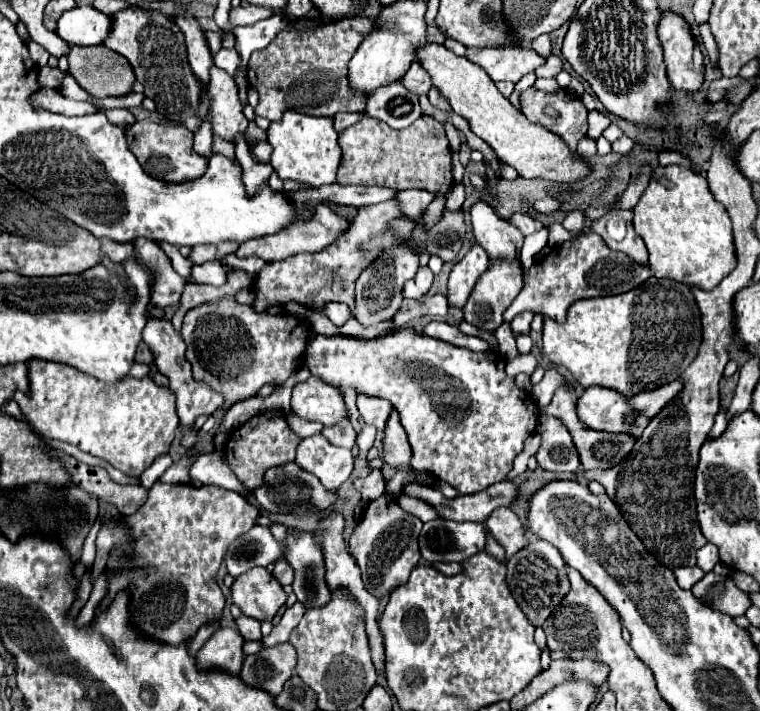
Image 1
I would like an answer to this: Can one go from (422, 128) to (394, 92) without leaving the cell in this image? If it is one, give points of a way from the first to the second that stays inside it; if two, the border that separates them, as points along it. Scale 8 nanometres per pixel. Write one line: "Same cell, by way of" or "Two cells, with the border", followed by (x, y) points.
Two cells, with the border (364, 114), (379, 119), (379, 121), (384, 121), (389, 127), (398, 130), (410, 127), (422, 114)

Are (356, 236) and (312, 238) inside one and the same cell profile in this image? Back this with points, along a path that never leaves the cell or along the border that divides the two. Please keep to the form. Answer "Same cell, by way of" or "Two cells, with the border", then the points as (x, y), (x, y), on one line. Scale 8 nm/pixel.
Two cells, with the border (266, 262), (287, 259), (287, 257), (297, 255), (297, 253), (324, 251), (349, 230), (352, 222)

